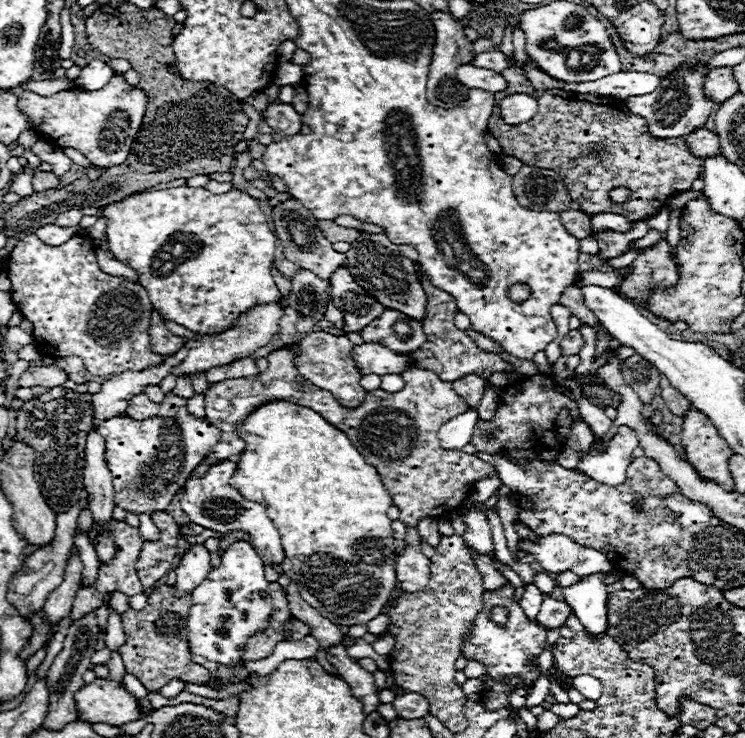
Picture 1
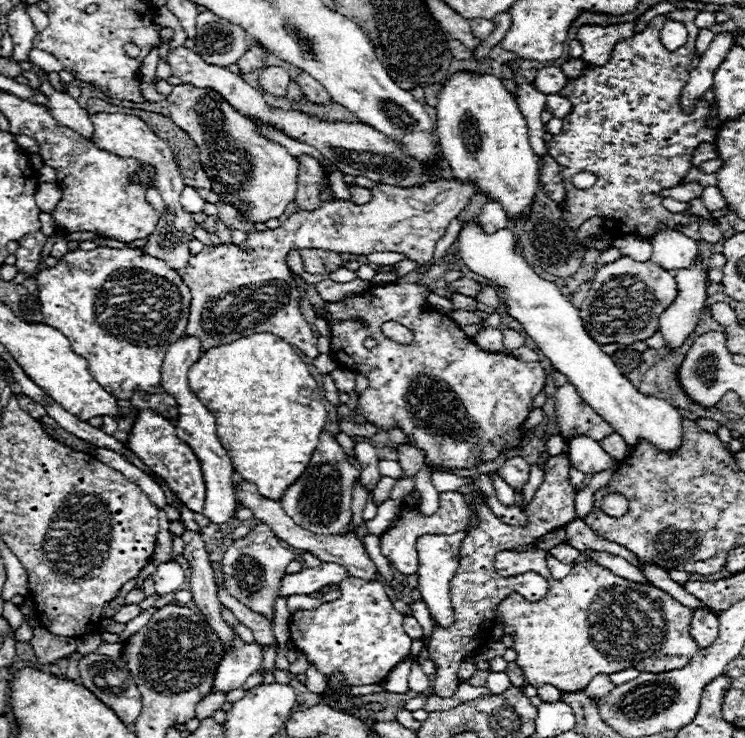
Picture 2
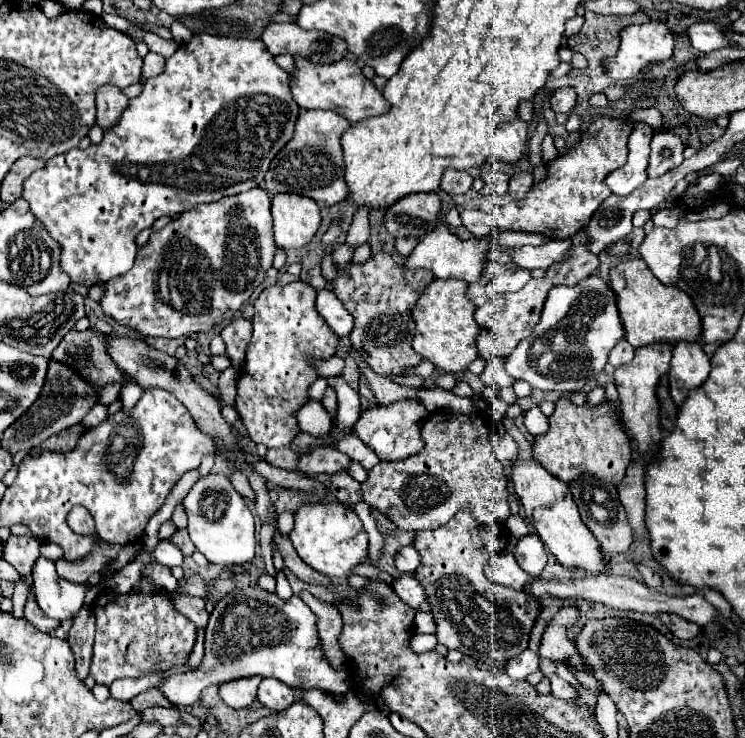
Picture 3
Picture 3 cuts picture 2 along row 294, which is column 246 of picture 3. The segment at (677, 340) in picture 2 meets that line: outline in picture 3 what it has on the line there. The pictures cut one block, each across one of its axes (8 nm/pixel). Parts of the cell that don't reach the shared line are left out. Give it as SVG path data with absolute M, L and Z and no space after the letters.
M252 676L252 678L240 678L228 684L222 684L220 698L232 708L246 708L256 700L256 690L260 680L262 676Z

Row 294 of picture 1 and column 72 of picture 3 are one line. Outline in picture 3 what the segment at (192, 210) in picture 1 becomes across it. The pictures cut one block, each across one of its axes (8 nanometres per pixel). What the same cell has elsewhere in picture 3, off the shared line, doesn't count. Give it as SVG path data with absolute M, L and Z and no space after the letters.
M194 34L192 36L192 40L190 42L186 42L186 44L182 44L168 60L166 60L166 68L164 68L164 72L162 74L158 74L158 76L154 76L154 78L148 78L146 82L144 82L144 90L142 90L142 94L138 96L138 98L134 98L134 100L130 100L130 104L128 104L128 108L124 110L124 114L122 114L122 118L120 118L120 122L114 126L114 128L110 128L110 130L106 130L104 132L104 140L102 140L102 144L92 144L90 148L86 148L86 150L80 150L80 148L72 148L72 150L68 150L68 152L64 152L64 154L58 154L58 156L54 156L54 158L50 158L48 162L46 162L46 168L42 168L42 170L36 170L36 172L32 172L28 178L26 178L26 182L24 182L24 200L28 200L28 204L30 204L30 210L34 212L34 216L48 228L48 232L54 236L54 240L56 242L60 242L62 244L62 260L60 260L60 266L62 266L62 270L72 278L72 282L78 282L78 284L84 284L84 286L94 286L96 282L108 282L108 280L112 280L112 278L116 278L116 276L120 276L120 274L124 274L124 272L128 272L130 268L132 268L132 264L134 264L134 258L136 258L136 236L138 236L138 232L142 232L142 230L146 230L146 228L150 228L152 226L152 222L156 220L156 218L160 218L160 216L176 216L176 214L182 214L182 212L188 212L190 208L194 208L196 204L202 204L202 202L216 202L216 200L220 200L220 198L224 198L224 196L232 196L232 194L238 194L238 192L246 192L246 190L252 190L252 188L256 188L256 186L260 186L262 184L262 180L264 180L264 176L266 176L266 172L268 172L268 168L270 168L270 162L276 158L276 154L280 152L280 148L284 148L286 144L288 144L288 140L294 136L294 124L296 124L296 120L298 120L298 112L300 112L300 108L298 108L298 104L292 100L292 92L290 92L290 84L288 84L288 80L290 80L290 76L288 76L288 72L284 72L278 64L276 64L276 60L270 56L270 52L264 48L264 42L262 40L250 40L250 38L220 38L220 36L210 36L210 34Z

